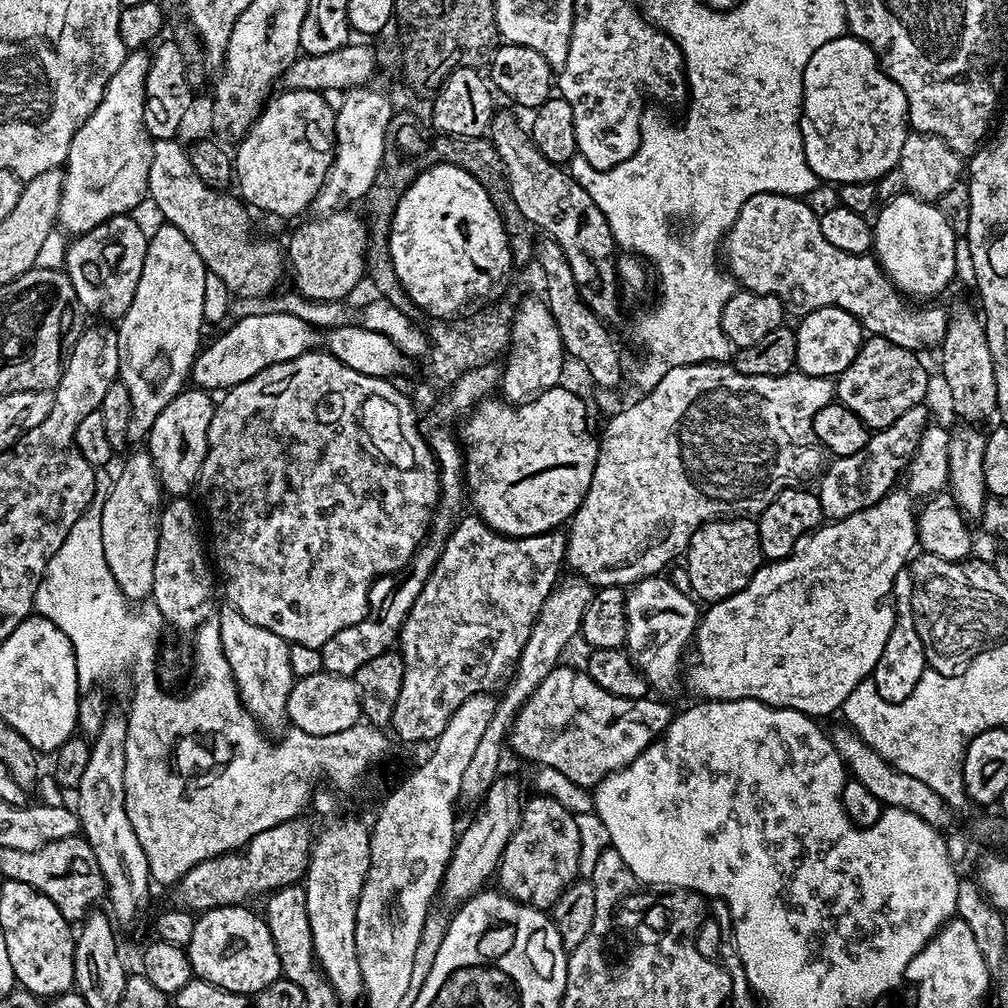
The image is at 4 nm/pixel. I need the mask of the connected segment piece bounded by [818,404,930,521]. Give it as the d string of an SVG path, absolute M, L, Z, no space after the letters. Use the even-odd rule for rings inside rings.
M914 406L890 426L873 431L868 444L858 454L835 457L819 477L818 495L825 517L829 521L841 520L874 506L897 487L896 479L905 475L906 469L920 449L924 429L929 427L927 407Z

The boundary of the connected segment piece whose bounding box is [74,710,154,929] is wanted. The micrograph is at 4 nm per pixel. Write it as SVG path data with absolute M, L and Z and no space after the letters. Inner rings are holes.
M109 711L102 724L101 732L91 743L90 762L82 774L82 782L74 789L76 804L74 811L80 820L80 832L88 841L94 858L98 858L98 868L102 870L106 889L106 904L110 916L121 929L128 928L140 916L140 908L148 904L148 891L154 888L148 875L146 850L130 826L126 814L126 738L128 737L128 717L123 711Z

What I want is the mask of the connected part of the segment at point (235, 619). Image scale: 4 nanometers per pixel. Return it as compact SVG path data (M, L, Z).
M227 602L221 604L215 619L222 638L222 650L226 650L226 662L230 662L240 701L261 729L279 733L279 728L288 724L287 702L294 683L288 653L290 645L288 641L278 638L278 634L270 634L270 630L254 626L250 618L242 618L234 605Z

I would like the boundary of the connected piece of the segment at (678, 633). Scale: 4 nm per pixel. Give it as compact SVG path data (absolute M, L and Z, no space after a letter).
M663 575L647 576L644 580L631 585L626 592L626 651L632 658L633 664L640 671L641 677L646 681L649 689L656 688L661 697L668 698L668 695L682 684L682 665L685 663L684 651L689 651L693 643L698 627L697 601L689 593L681 590L679 583L664 580Z

